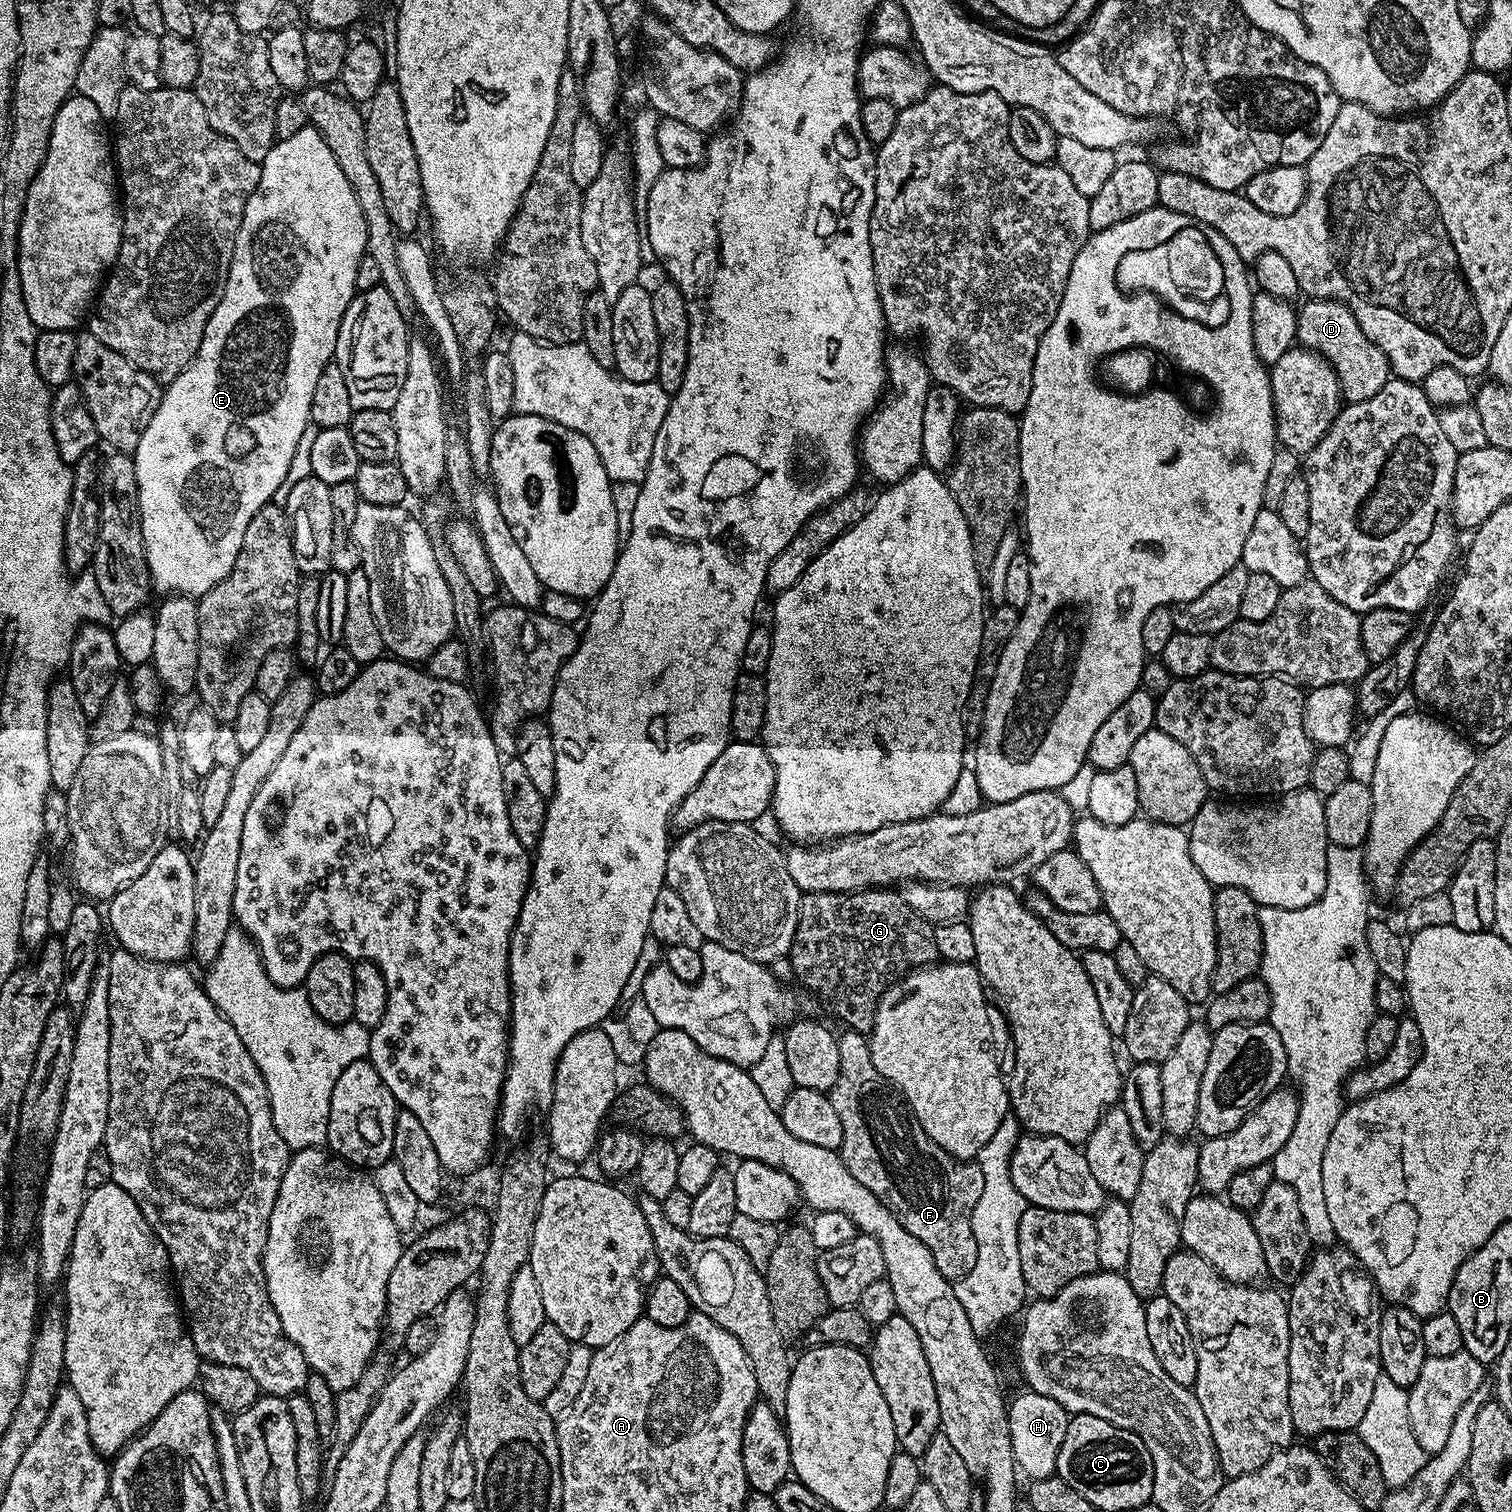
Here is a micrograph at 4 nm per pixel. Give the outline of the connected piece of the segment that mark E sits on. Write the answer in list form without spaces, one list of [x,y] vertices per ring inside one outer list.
[[[307,126],[290,138],[277,139],[272,145],[270,154],[266,154],[264,163],[260,165],[260,185],[256,187],[254,194],[250,194],[246,202],[244,217],[234,238],[234,250],[230,258],[230,270],[224,293],[214,314],[210,314],[206,322],[204,337],[198,346],[196,356],[188,367],[181,370],[163,389],[158,410],[141,434],[134,453],[136,510],[140,514],[144,557],[155,591],[157,588],[158,591],[164,592],[160,594],[199,598],[205,596],[215,584],[222,582],[222,578],[230,574],[242,550],[242,538],[246,534],[246,526],[250,526],[250,518],[254,518],[254,514],[258,514],[258,510],[262,510],[262,506],[271,501],[278,486],[282,486],[282,478],[286,478],[290,458],[294,458],[294,450],[298,450],[298,442],[312,419],[310,402],[314,399],[314,386],[324,367],[333,363],[342,318],[357,293],[358,262],[367,251],[366,218],[362,214],[362,206],[358,206],[354,190],[350,190],[350,182],[346,182],[346,174],[342,174],[338,162],[332,157],[330,146],[326,146],[326,142],[320,137],[319,130]]]

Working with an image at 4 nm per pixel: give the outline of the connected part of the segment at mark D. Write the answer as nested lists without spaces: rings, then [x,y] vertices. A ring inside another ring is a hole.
[[[1311,298],[1303,302],[1305,304],[1299,305],[1296,313],[1296,340],[1303,347],[1311,348],[1319,356],[1326,357],[1336,372],[1340,391],[1347,403],[1362,402],[1389,380],[1384,377],[1384,372],[1380,372],[1380,368],[1384,368],[1384,362],[1387,360],[1386,354],[1382,354],[1382,350],[1378,350],[1378,346],[1374,346],[1374,342],[1370,342],[1366,334],[1362,334],[1362,326],[1358,326],[1354,314],[1350,314],[1346,304],[1341,304],[1339,300]]]

